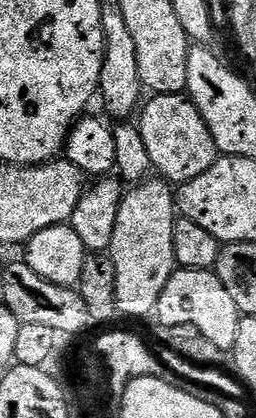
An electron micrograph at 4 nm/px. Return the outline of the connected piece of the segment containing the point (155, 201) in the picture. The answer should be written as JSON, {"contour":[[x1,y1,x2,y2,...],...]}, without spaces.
{"contour":[[150,177,124,191,119,204,119,216,115,216,115,232,111,236,111,244,107,251,109,259,115,264,115,296,118,315,126,314,129,318,145,318,156,311,159,296,163,296,163,288,167,288,167,280,171,280,174,270,178,269,173,243,173,229,178,217,174,187,160,177]]}

